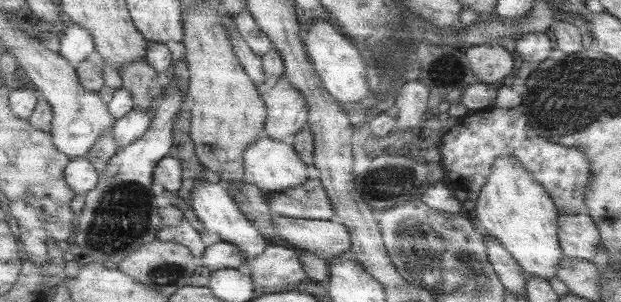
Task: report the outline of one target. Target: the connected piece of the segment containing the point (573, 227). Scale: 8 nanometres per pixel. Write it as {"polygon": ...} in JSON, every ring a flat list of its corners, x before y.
{"polygon":[[589,214,577,216,559,216,557,220,557,238,563,256,591,262,595,250,601,242,599,230]]}

